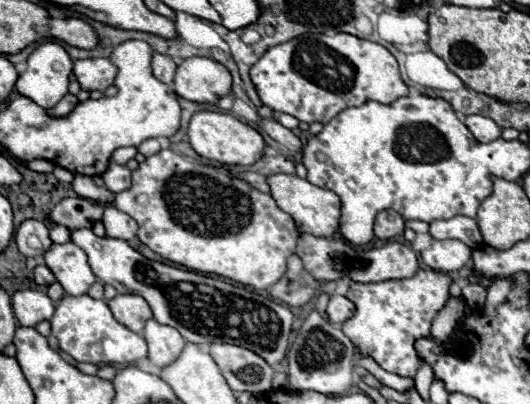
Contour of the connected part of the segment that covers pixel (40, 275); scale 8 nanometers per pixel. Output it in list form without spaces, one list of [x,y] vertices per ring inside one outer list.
[[[38,264],[38,266],[34,268],[34,280],[36,280],[36,284],[40,284],[40,286],[48,286],[48,284],[56,282],[54,274],[50,272],[50,268],[48,268],[46,264]]]

